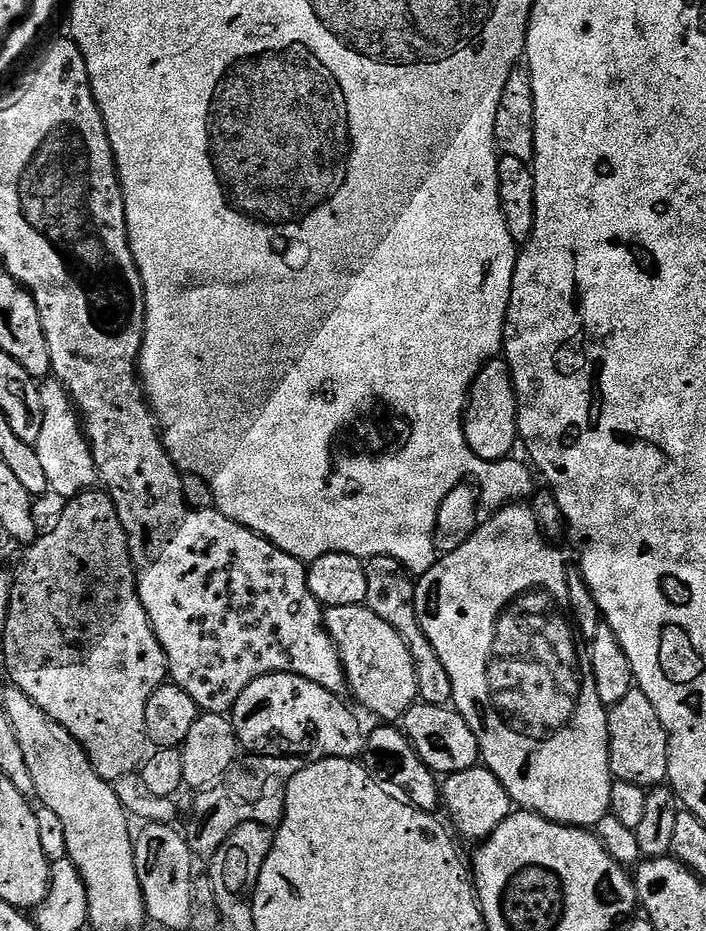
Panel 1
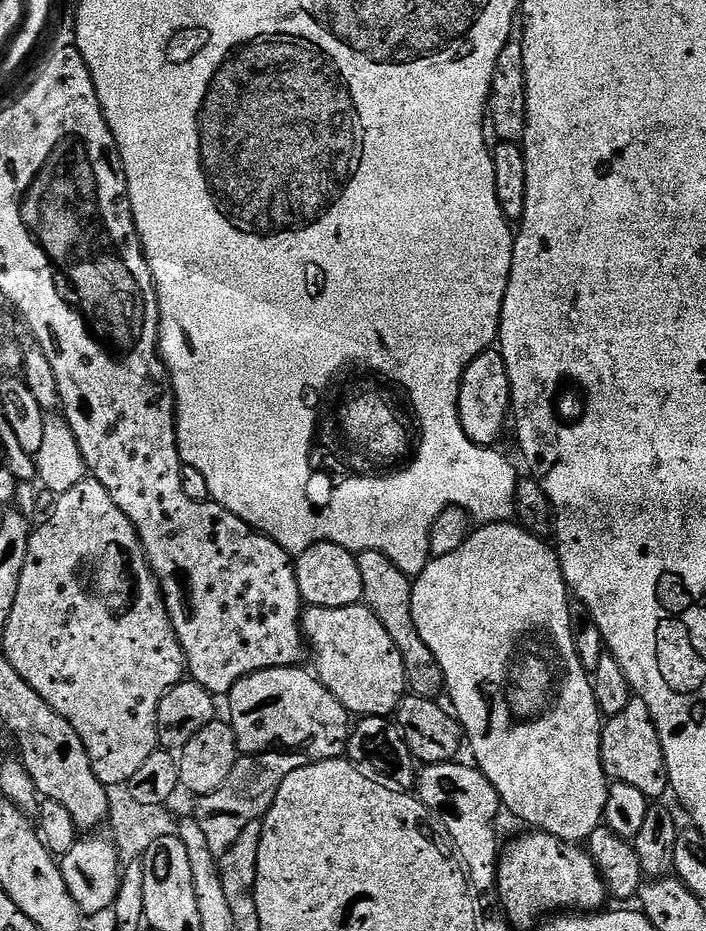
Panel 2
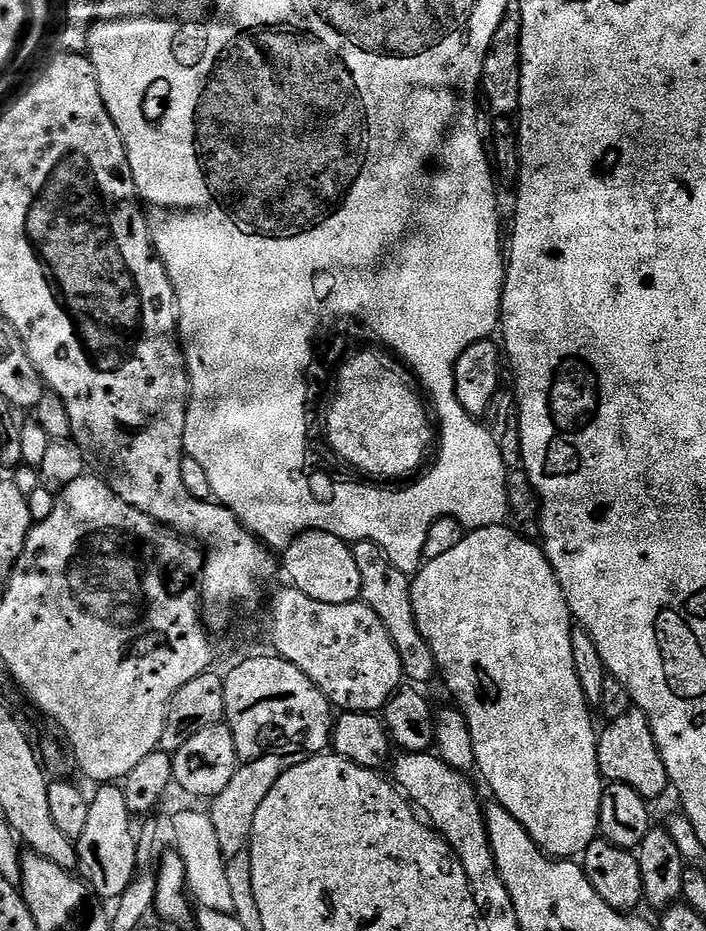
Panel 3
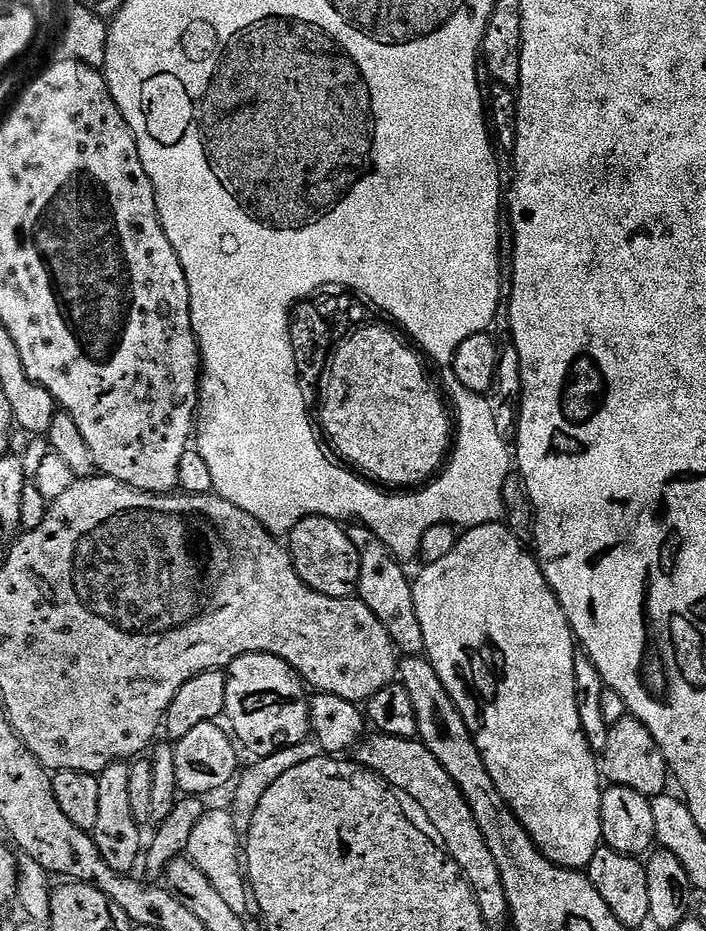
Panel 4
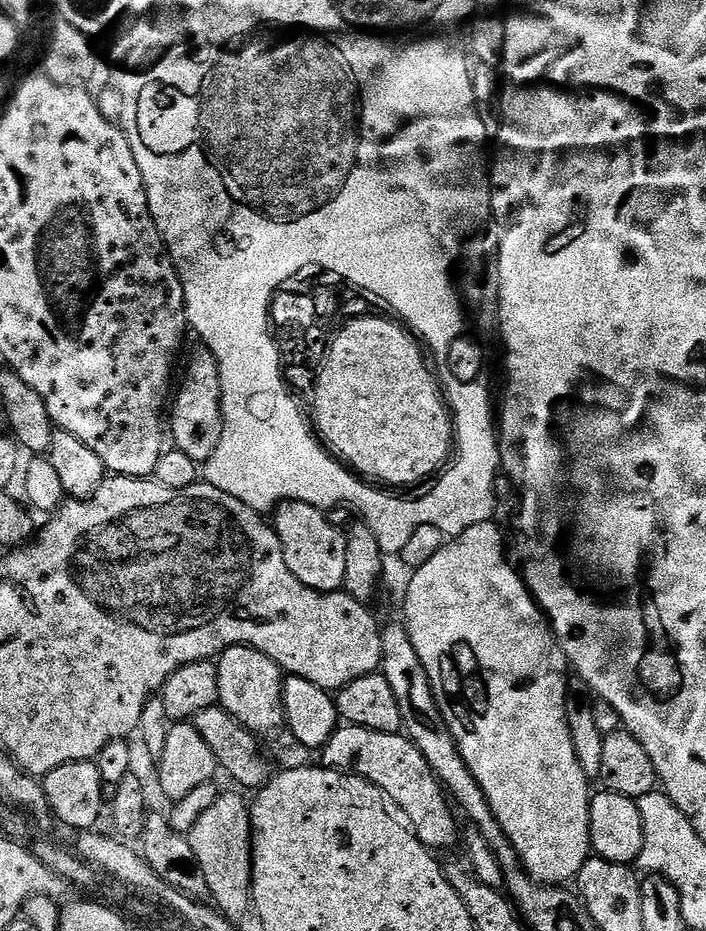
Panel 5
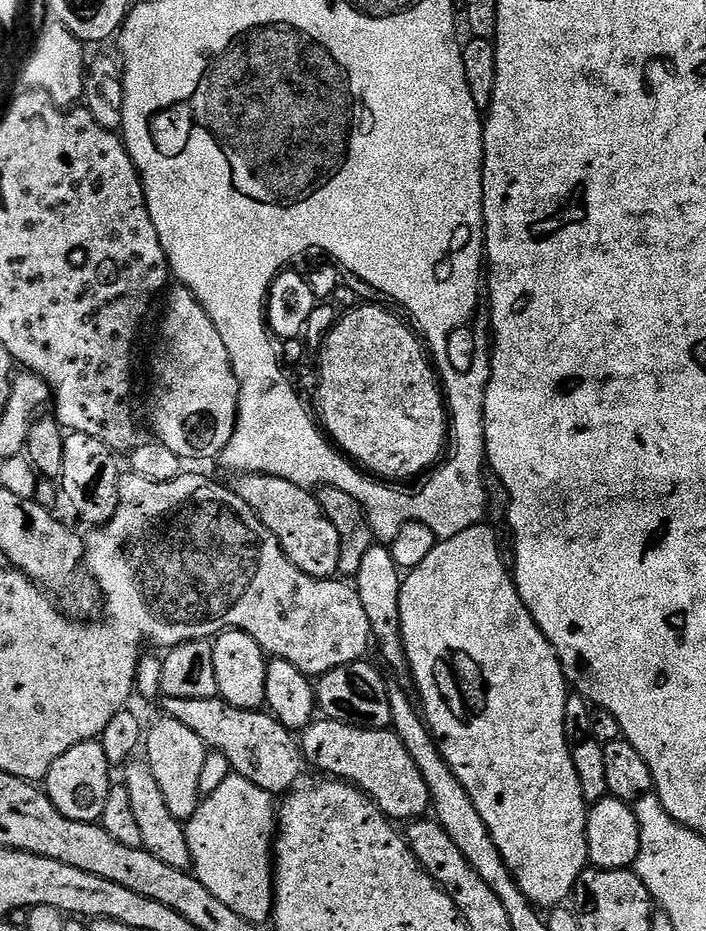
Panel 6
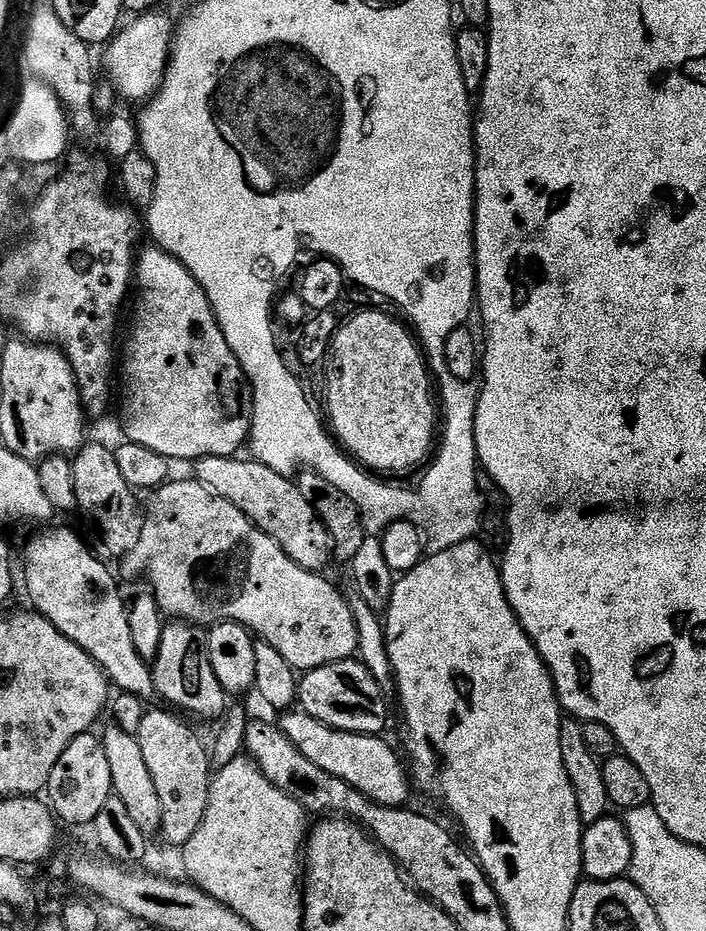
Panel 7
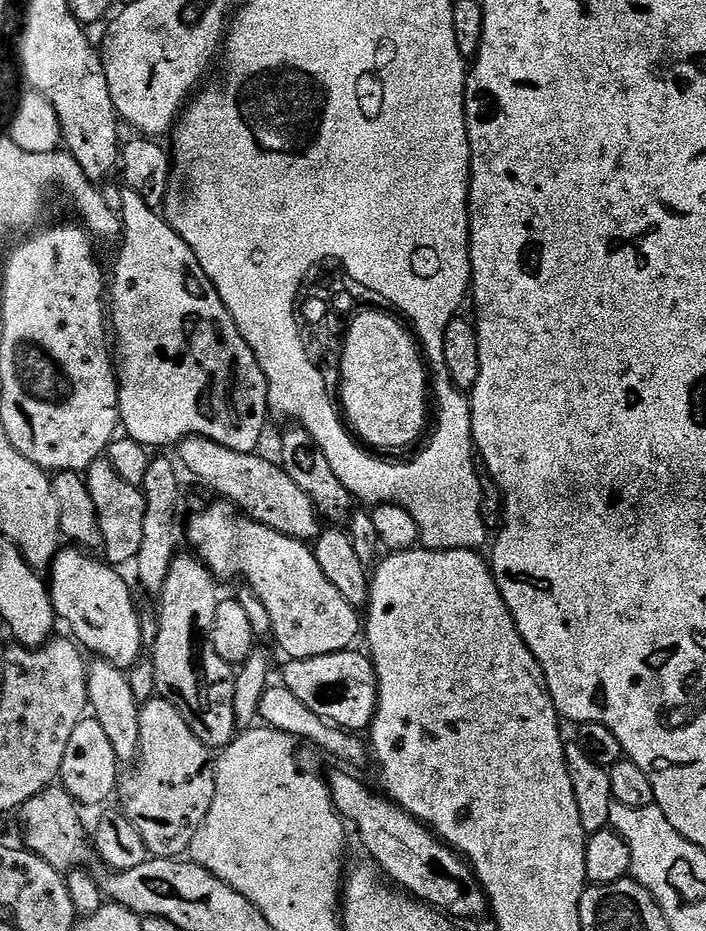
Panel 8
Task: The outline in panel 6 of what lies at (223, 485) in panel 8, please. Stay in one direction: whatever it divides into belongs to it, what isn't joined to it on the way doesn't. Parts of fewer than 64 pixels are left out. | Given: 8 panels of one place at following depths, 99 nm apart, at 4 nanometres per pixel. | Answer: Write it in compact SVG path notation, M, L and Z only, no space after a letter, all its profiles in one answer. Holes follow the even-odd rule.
M252 474L241 480L244 481L235 485L234 491L248 503L248 509L260 519L262 526L266 526L274 534L286 558L295 568L316 580L327 580L339 573L338 530L334 530L319 499L311 491L273 476Z

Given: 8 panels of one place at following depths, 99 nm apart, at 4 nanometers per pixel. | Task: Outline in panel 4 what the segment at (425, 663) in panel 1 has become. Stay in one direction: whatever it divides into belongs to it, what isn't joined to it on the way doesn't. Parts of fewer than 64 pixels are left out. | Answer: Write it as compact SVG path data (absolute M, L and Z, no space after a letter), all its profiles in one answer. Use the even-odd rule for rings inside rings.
M363 526L347 529L358 557L358 575L355 587L360 588L360 600L377 616L379 627L383 629L397 653L408 658L416 658L424 652L422 626L418 626L418 614L414 614L412 601L412 580L400 569L401 561L389 552L374 533Z

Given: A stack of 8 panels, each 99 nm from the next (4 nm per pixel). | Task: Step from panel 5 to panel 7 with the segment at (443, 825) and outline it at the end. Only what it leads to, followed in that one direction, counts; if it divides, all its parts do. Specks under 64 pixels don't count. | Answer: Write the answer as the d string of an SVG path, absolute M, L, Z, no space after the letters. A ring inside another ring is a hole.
M288 710L281 716L284 717L278 720L278 727L286 734L286 738L290 738L290 742L294 742L294 746L298 746L298 750L302 750L302 754L306 754L306 758L310 758L310 762L322 766L322 770L330 770L330 774L336 778L350 782L350 786L366 794L376 804L399 808L409 803L408 795L414 792L409 769L402 756L400 761L399 754L384 741L383 735L343 732L318 722L318 718L302 710Z

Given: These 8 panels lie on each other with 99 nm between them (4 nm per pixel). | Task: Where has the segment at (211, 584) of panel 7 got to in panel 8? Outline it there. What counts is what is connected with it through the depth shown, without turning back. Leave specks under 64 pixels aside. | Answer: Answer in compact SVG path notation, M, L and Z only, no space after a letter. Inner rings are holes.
M216 502L205 512L197 514L193 520L186 524L186 540L192 543L191 551L197 560L201 561L205 568L216 577L217 581L236 580L241 576L243 583L258 594L262 600L262 606L266 606L272 623L272 636L280 643L280 648L285 652L285 657L294 660L306 658L318 658L322 654L334 654L335 652L347 652L353 647L356 635L361 635L362 620L358 617L357 609L342 598L337 587L333 585L321 566L316 561L313 549L303 540L295 540L284 536L281 532L270 530L262 526L257 520L249 520L243 512L239 511L235 504Z

